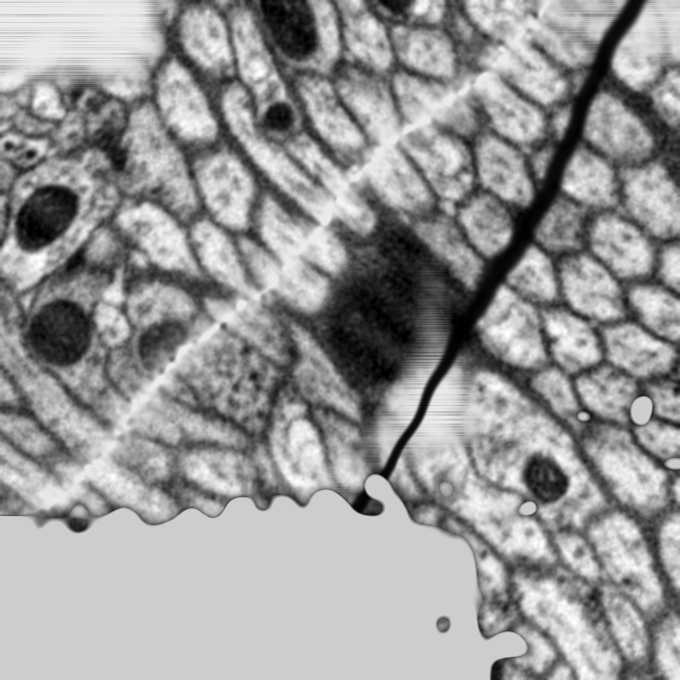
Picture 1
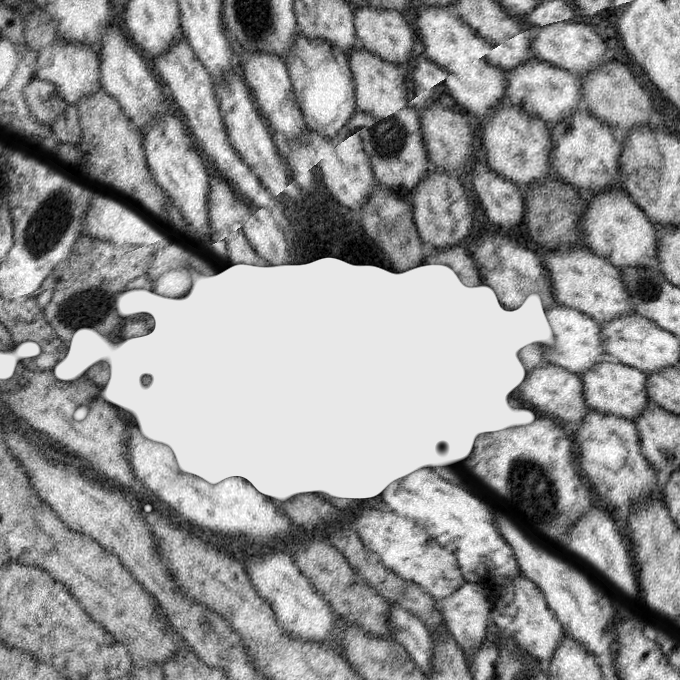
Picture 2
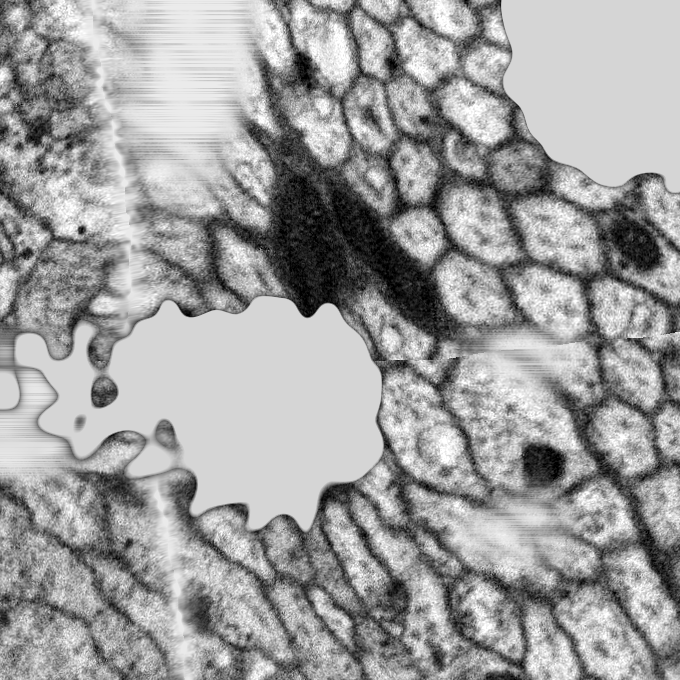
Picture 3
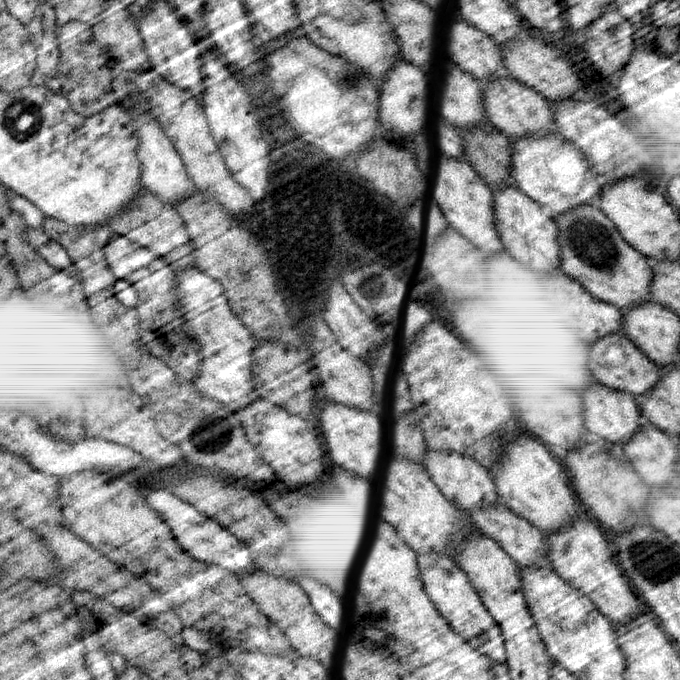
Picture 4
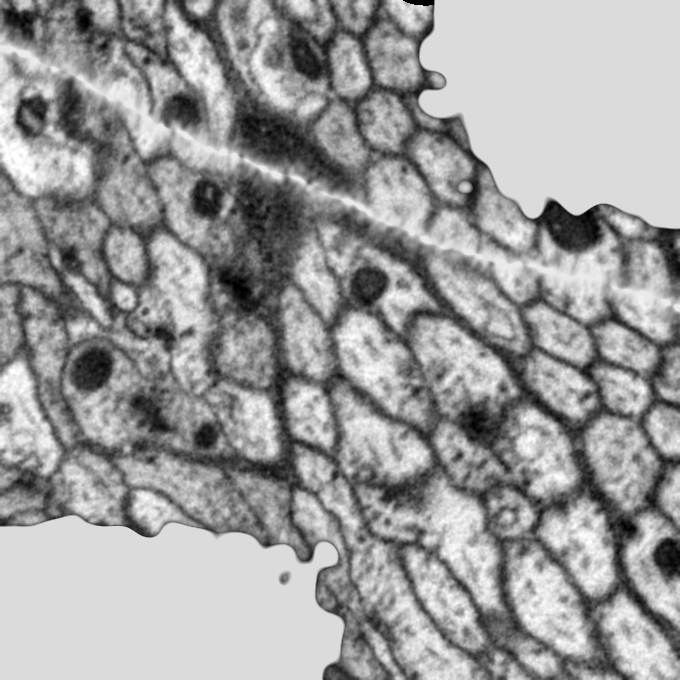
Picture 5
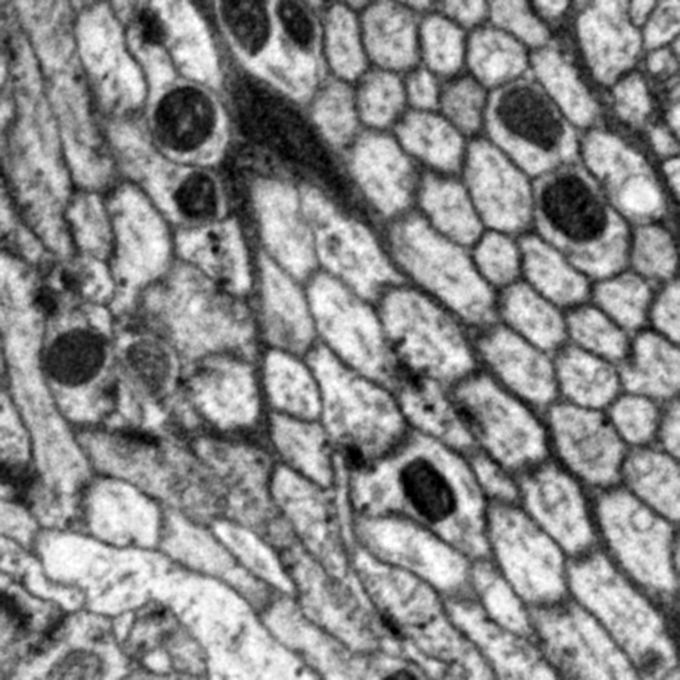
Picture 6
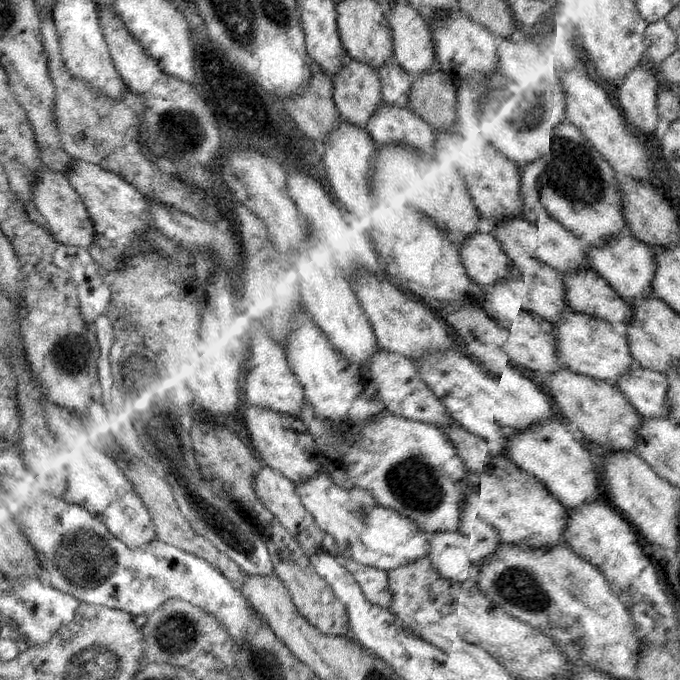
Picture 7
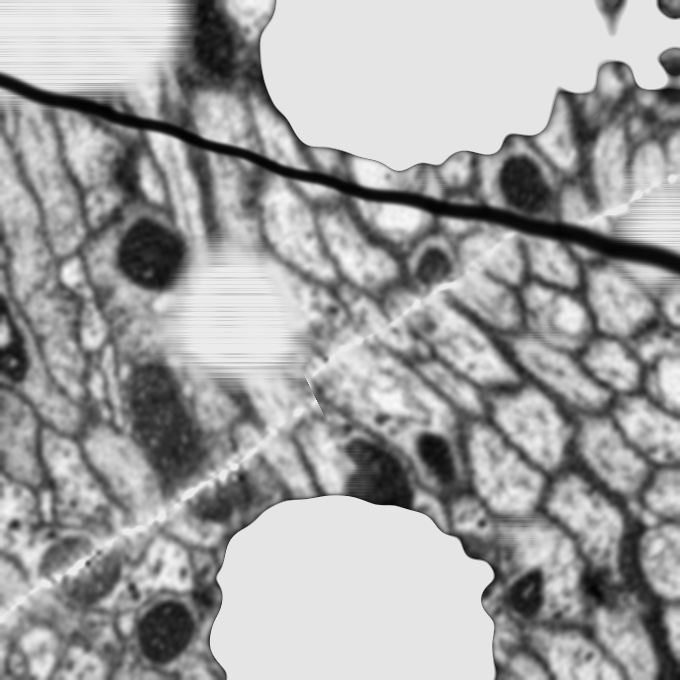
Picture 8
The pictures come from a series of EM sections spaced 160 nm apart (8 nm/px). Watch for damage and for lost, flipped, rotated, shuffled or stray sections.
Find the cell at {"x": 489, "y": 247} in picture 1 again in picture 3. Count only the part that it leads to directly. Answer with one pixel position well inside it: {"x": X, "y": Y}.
{"x": 416, "y": 171}

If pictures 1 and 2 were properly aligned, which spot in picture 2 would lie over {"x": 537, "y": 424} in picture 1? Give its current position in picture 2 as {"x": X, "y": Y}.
{"x": 544, "y": 444}

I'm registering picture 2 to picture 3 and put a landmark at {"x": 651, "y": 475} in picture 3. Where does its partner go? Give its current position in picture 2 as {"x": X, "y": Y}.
{"x": 624, "y": 470}

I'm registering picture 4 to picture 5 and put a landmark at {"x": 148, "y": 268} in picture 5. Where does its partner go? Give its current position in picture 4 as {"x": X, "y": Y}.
{"x": 143, "y": 263}

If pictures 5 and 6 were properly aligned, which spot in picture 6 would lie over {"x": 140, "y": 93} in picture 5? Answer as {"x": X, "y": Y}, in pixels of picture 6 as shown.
{"x": 140, "y": 96}

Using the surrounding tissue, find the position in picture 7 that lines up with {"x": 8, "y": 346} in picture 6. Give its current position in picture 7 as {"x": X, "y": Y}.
{"x": 3, "y": 340}

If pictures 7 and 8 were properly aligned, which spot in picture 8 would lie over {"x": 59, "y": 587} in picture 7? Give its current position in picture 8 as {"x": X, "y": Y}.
{"x": 65, "y": 597}

